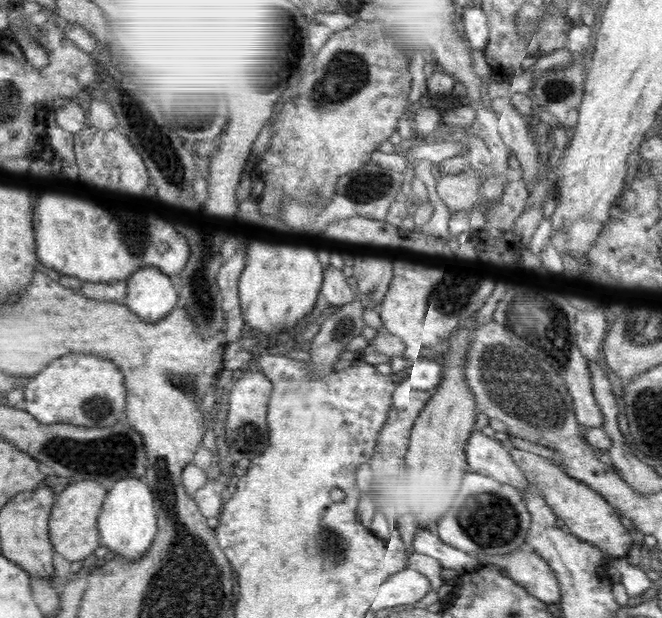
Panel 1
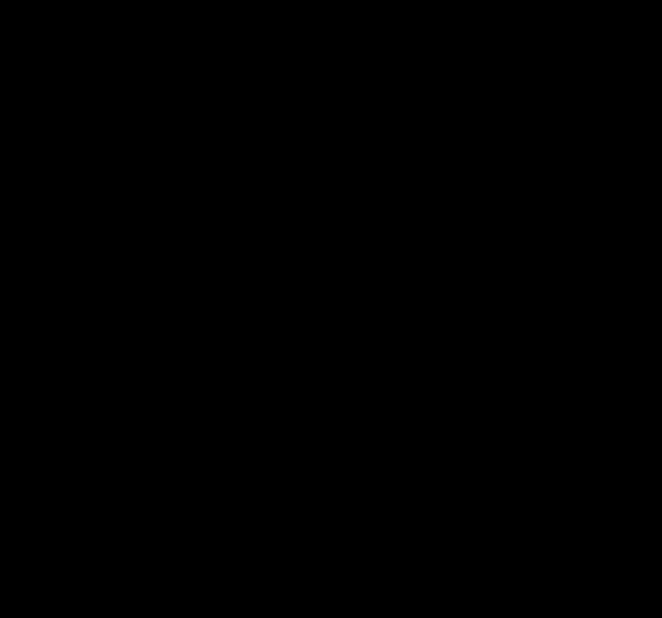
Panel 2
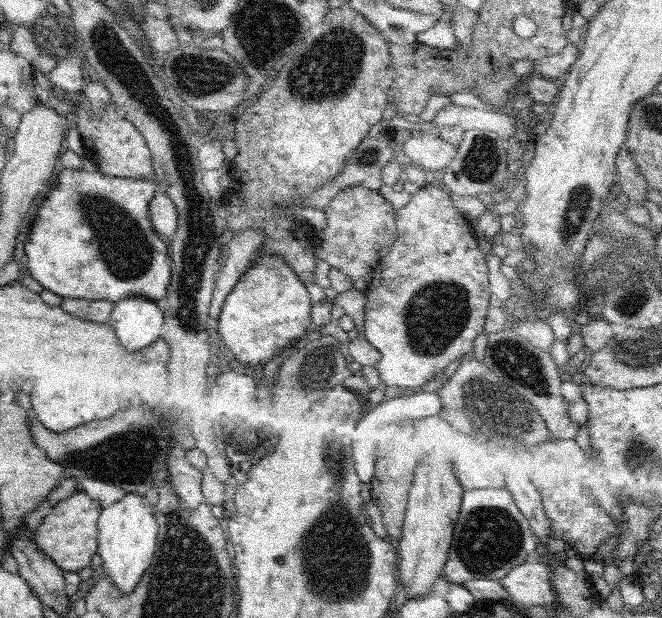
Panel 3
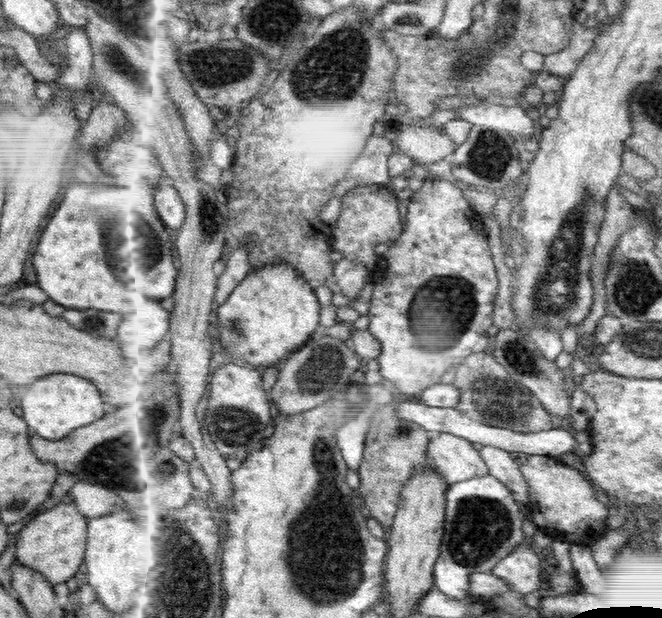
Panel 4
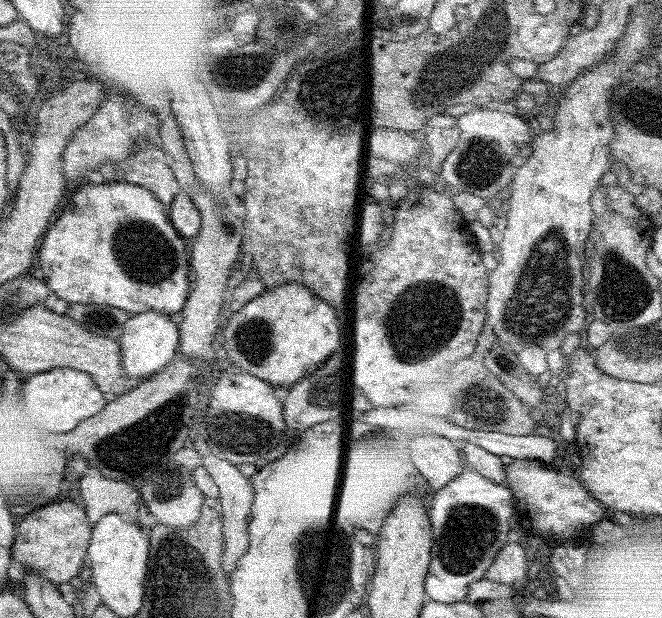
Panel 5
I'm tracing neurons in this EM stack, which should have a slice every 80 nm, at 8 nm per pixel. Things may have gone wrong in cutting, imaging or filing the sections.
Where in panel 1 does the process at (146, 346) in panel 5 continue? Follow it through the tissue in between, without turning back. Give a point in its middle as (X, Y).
(149, 294)

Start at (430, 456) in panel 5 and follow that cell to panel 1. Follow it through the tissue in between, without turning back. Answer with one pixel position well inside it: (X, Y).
(482, 454)

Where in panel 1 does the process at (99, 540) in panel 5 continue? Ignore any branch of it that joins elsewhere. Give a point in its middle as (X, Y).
(128, 523)

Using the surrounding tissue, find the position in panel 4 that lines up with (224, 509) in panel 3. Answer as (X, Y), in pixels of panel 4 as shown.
(216, 500)

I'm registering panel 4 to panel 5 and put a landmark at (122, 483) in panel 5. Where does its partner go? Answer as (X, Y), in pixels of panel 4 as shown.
(114, 490)

